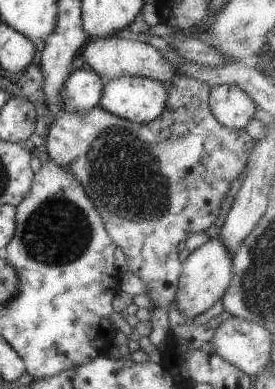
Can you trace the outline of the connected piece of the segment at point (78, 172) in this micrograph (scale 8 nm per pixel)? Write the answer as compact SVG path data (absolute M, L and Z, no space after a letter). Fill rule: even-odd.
M179 74L171 75L163 84L168 92L165 108L162 113L159 113L159 116L156 116L153 120L147 121L145 124L132 123L130 120L119 118L118 116L112 115L110 112L104 111L99 106L92 108L90 111L86 111L86 113L82 115L77 115L74 112L60 112L50 125L47 139L44 143L50 160L57 166L63 167L69 171L75 177L75 180L83 187L87 198L99 213L112 243L125 255L127 270L139 278L139 280L142 280L143 284L148 286L144 293L149 297L149 300L154 306L149 311L149 322L151 323L152 329L148 334L148 339L155 347L165 341L168 334L167 332L169 332L167 311L171 301L174 300L175 289L182 265L178 256L178 244L181 240L185 241L185 239L193 233L207 230L209 225L216 220L217 215L220 213L219 204L221 204L222 199L227 193L229 184L231 184L231 181L248 163L250 150L255 144L255 140L245 133L245 129L230 129L215 120L208 105L208 94L210 91L210 86L208 84Z

